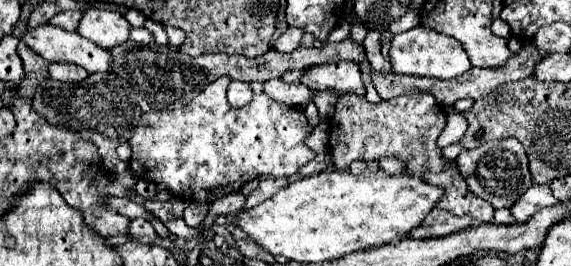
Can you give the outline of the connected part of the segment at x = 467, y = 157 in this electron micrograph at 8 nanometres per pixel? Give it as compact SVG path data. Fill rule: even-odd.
M504 139L504 141L492 141L486 145L480 145L476 149L464 149L458 159L458 169L462 177L466 179L470 191L476 197L486 199L488 203L494 205L494 209L500 207L512 207L520 195L532 187L532 177L528 171L528 157L518 139Z

